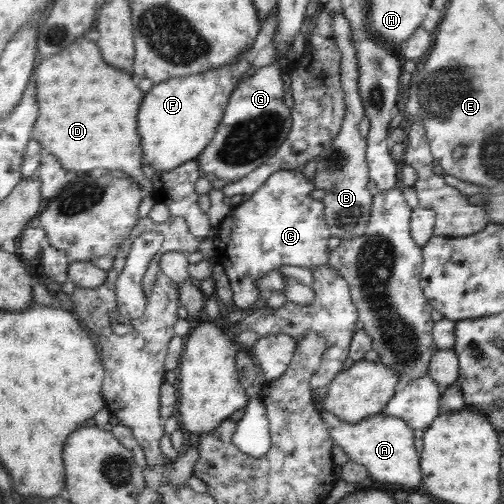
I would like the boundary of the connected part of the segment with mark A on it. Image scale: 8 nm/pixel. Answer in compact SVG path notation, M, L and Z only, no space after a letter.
M323 409L321 418L333 444L342 448L349 456L349 460L362 464L374 480L388 484L402 484L406 488L418 488L422 484L420 457L414 447L413 428L409 427L407 422L378 413L358 424L348 424Z

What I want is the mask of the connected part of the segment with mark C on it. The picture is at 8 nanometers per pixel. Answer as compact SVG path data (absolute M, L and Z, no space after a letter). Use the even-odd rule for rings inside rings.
M302 169L280 170L272 174L267 182L260 185L249 202L243 202L232 208L222 220L212 239L212 260L224 268L224 274L230 281L234 304L238 308L248 309L265 304L260 291L256 290L257 281L266 274L279 270L284 266L300 266L312 271L317 267L329 265L330 248L328 240L331 234L325 217L325 205L320 200L314 200L311 192L316 185L306 178Z

